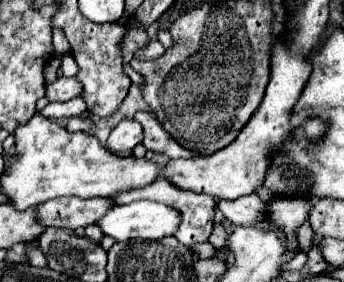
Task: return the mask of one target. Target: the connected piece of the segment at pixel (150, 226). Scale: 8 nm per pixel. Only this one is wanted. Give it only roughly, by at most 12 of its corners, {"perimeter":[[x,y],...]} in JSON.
{"perimeter":[[156,201],[112,207],[96,225],[114,241],[172,235],[178,211]]}

